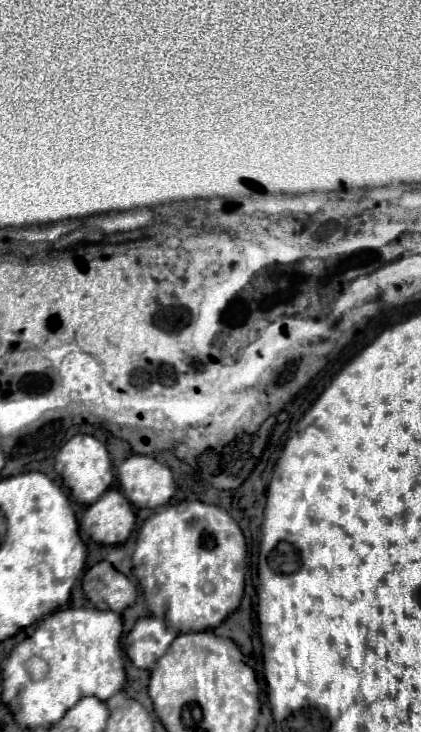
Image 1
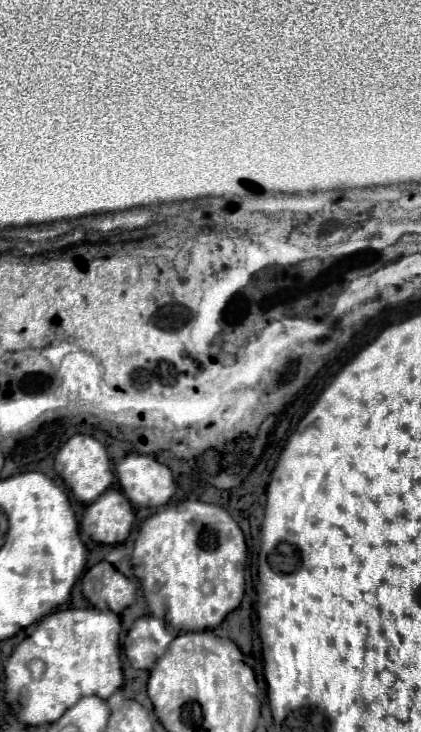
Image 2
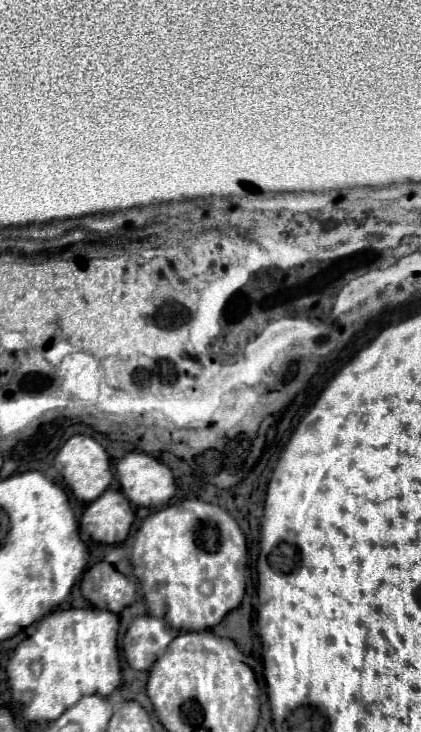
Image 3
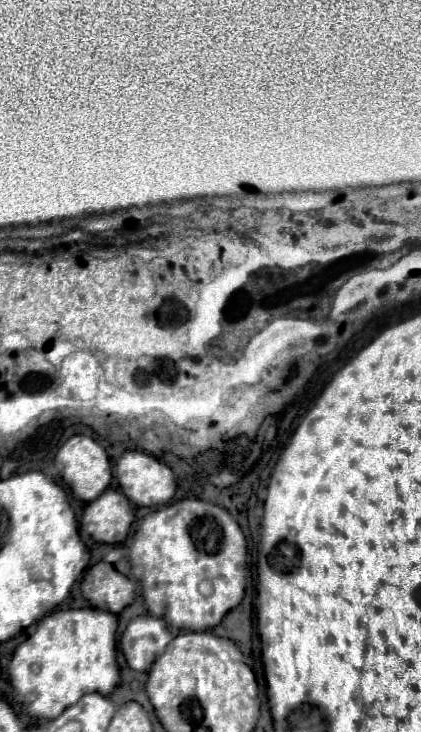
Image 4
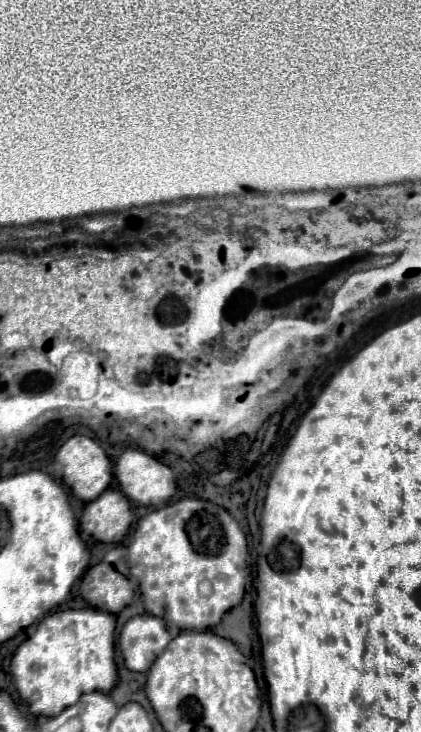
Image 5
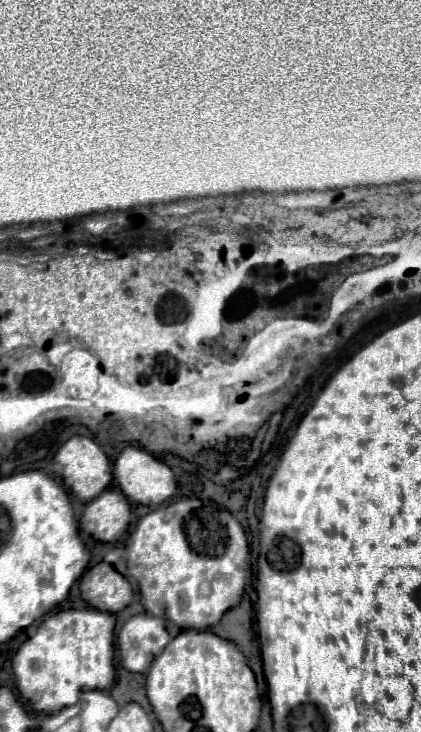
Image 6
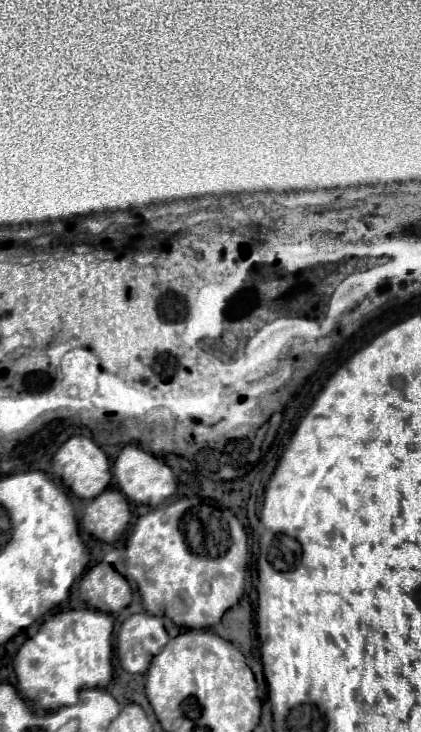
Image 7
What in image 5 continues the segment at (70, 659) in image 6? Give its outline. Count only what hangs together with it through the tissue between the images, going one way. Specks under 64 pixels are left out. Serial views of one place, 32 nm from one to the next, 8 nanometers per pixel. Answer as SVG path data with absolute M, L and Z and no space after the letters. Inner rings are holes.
M96 608L68 609L50 616L46 616L36 634L22 642L12 658L10 674L20 694L20 702L26 704L28 712L34 716L58 716L64 708L78 702L78 698L86 692L104 692L108 694L118 682L118 668L114 662L114 630L116 630L116 616Z

